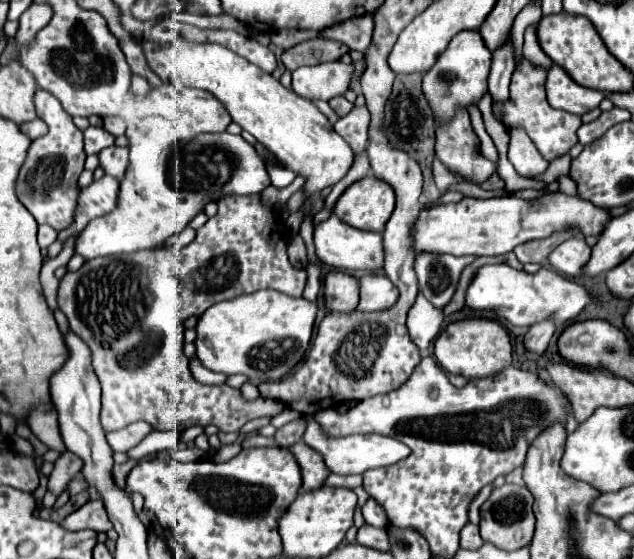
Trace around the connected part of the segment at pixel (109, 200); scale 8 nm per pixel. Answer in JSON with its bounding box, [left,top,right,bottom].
[57,174,118,242]

